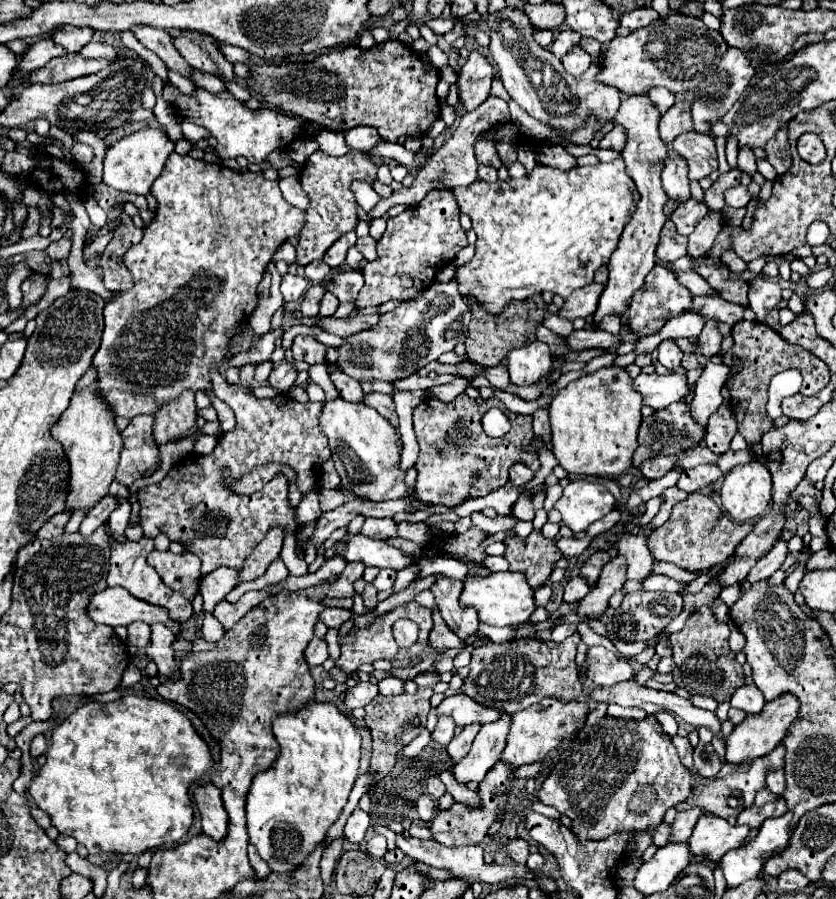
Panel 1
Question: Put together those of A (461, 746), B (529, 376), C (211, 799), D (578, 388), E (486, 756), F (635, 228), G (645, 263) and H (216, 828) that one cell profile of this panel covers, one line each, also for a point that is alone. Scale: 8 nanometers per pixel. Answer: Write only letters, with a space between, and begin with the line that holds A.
A
B
C H
D
E
F G

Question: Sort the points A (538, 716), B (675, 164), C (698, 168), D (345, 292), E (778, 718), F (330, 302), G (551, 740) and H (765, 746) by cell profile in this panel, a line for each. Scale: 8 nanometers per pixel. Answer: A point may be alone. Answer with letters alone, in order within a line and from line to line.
A G
B
C
D
E H
F

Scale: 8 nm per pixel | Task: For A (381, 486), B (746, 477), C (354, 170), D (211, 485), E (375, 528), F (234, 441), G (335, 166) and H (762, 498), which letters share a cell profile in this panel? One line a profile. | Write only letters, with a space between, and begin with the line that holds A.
A
B H
C G
D F
E

